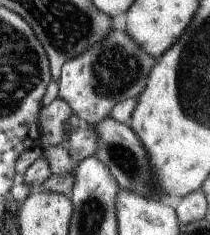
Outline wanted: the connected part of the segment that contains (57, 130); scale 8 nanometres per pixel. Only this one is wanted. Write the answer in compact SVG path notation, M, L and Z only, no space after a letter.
M59 96L48 105L42 106L38 117L40 143L42 147L55 146L63 137L63 123L70 117L72 111L67 102Z

